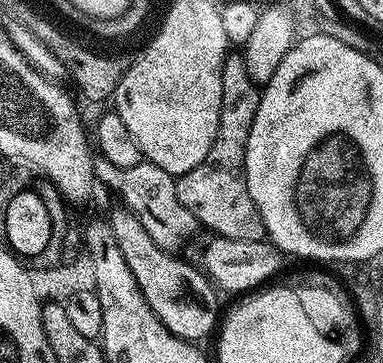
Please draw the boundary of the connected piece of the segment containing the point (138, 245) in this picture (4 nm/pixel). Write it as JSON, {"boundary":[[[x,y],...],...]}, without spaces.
{"boundary":[[[123,207],[117,209],[117,213],[114,215],[111,214],[107,220],[114,231],[114,239],[118,243],[118,248],[122,250],[122,256],[126,259],[128,266],[130,266],[130,271],[134,275],[134,279],[138,283],[138,287],[142,291],[146,303],[150,303],[154,315],[158,315],[160,322],[162,322],[175,337],[181,337],[182,340],[193,343],[203,342],[203,337],[206,336],[212,328],[213,332],[218,325],[218,317],[216,321],[216,296],[218,296],[218,293],[211,280],[209,280],[197,266],[196,270],[194,266],[187,265],[182,258],[176,257],[180,255],[158,247],[158,243],[154,243],[154,239],[150,239],[150,234],[146,231],[146,227],[142,227],[142,223],[133,213],[129,213],[128,210]]]}

